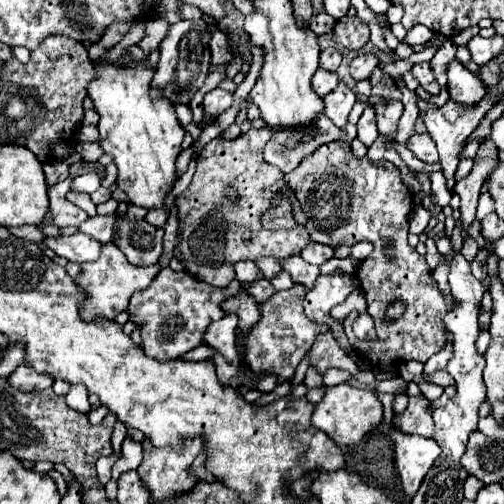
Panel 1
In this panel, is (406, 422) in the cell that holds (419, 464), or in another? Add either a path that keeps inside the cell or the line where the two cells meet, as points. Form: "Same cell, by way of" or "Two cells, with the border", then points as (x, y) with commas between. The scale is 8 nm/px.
Two cells, with the border (392, 423), (392, 426), (395, 427), (396, 430), (399, 430), (401, 433), (417, 435), (424, 438), (432, 437)

